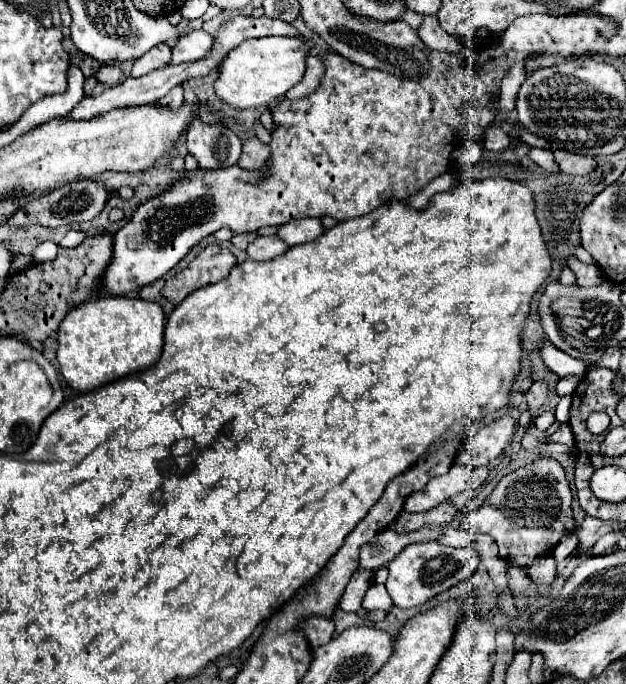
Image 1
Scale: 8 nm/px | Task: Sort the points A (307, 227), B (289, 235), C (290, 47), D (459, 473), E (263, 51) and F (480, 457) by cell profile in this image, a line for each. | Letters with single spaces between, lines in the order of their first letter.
A B
C E
D
F

